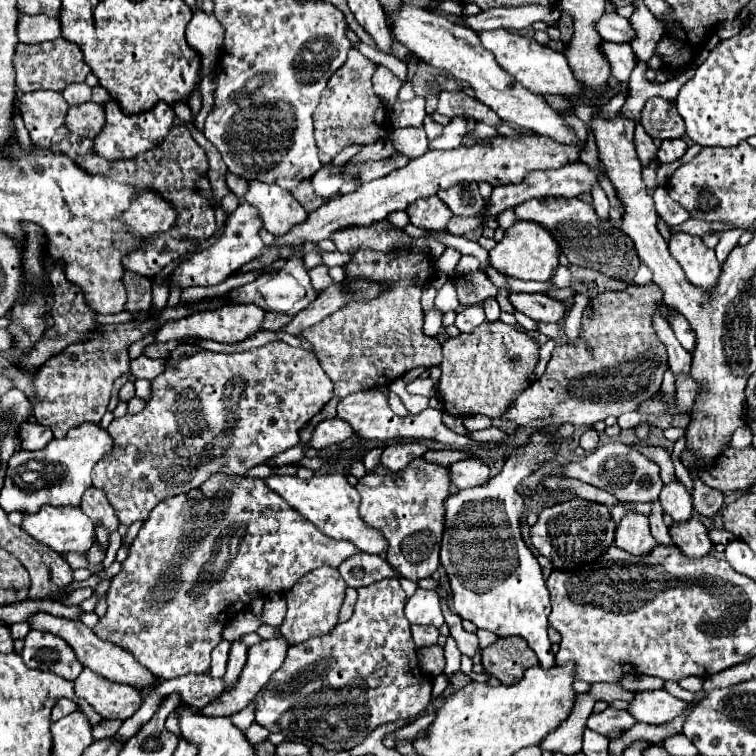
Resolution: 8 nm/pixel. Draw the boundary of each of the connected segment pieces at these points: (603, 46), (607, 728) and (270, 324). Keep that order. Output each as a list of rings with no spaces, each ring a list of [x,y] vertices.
[[[602,40],[600,42],[600,50],[606,56],[608,64],[610,64],[610,72],[616,80],[630,80],[630,72],[634,70],[634,52],[630,48],[628,42],[616,44],[616,42],[608,42]]]
[[[608,706],[604,712],[600,714],[590,714],[586,728],[600,732],[600,734],[608,734],[612,730],[628,730],[636,724],[634,716],[626,710],[616,710],[612,706]]]
[[[266,314],[266,320],[264,320],[264,330],[272,330],[272,332],[278,332],[282,330],[288,322],[292,322],[292,316],[274,316],[274,314]]]

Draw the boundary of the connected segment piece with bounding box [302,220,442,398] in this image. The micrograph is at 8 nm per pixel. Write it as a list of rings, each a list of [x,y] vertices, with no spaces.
[[[388,220],[374,222],[366,228],[342,228],[330,240],[340,252],[356,248],[350,264],[344,266],[346,278],[362,276],[386,284],[386,290],[378,298],[352,300],[346,308],[340,308],[302,332],[314,344],[320,366],[334,382],[334,396],[344,398],[368,388],[386,388],[412,368],[438,366],[442,360],[440,342],[422,334],[424,316],[420,306],[422,290],[436,278],[432,260],[422,256],[422,252],[394,254],[396,242],[410,242],[410,236],[394,228]]]

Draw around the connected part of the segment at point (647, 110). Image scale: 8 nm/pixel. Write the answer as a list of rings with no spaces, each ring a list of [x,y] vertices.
[[[652,98],[646,102],[642,110],[642,126],[652,138],[660,140],[684,136],[684,124],[674,108],[674,102],[664,98]]]

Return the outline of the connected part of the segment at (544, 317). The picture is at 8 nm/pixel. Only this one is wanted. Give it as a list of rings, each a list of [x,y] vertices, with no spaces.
[[[508,290],[508,300],[516,312],[530,316],[532,320],[540,322],[560,322],[566,316],[566,308],[562,302],[548,298],[542,292],[526,294],[526,292],[512,292]]]

